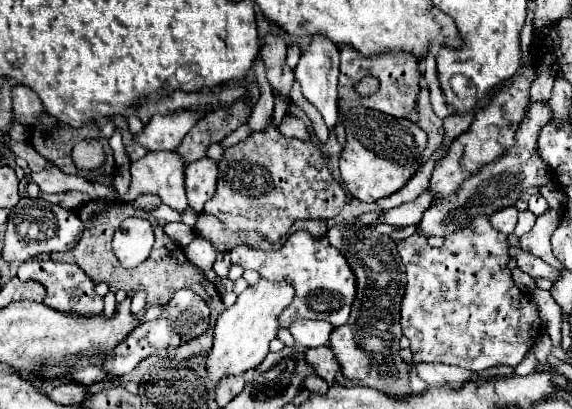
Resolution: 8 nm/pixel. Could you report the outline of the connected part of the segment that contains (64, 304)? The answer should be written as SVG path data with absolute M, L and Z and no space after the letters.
M44 260L44 262L24 262L18 266L18 278L22 282L26 280L38 280L46 286L46 298L44 302L50 308L56 310L64 310L64 312L74 312L80 316L94 316L100 314L104 308L102 296L96 294L94 290L94 282L90 282L90 278L86 278L86 272L74 264L66 264L66 262L52 262L52 260Z

